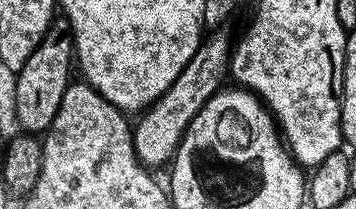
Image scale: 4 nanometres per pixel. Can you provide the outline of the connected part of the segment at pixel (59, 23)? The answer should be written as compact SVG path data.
M56 18L50 23L50 28L44 34L40 46L32 50L28 62L24 62L24 66L17 72L16 118L23 133L42 134L52 126L65 88L71 84L70 68L72 72L75 60L70 24L64 18Z

